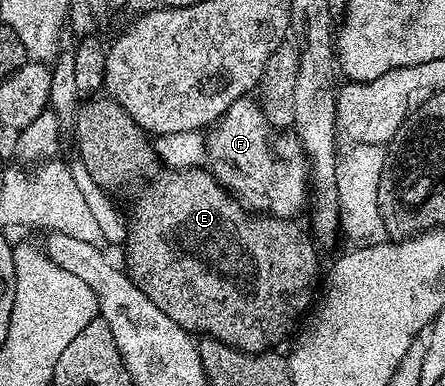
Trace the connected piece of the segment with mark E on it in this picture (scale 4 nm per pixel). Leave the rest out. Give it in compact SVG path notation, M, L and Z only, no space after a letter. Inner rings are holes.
M86 98L77 108L76 127L77 151L81 154L79 162L85 167L87 173L95 179L98 185L108 193L116 193L115 191L119 190L120 187L127 186L128 183L133 183L134 189L137 190L133 195L133 208L130 209L129 213L127 211L127 234L123 242L126 263L124 263L124 266L127 268L127 274L133 280L133 284L139 289L143 289L143 293L147 293L147 297L151 301L155 301L155 305L159 305L159 309L163 309L163 313L167 313L167 317L171 317L171 321L175 321L175 325L179 325L184 331L190 332L194 336L223 341L223 345L231 345L235 349L246 351L252 355L258 355L260 351L274 350L278 346L276 343L283 342L285 334L289 330L291 330L290 332L294 330L293 322L301 314L304 316L310 310L311 304L315 299L315 292L319 287L316 251L318 248L310 238L307 238L307 235L305 239L304 233L296 227L296 222L288 219L277 219L273 215L250 213L230 192L226 191L213 178L208 170L201 167L174 169L162 165L159 162L157 152L153 149L150 136L142 131L141 126L111 98Z

